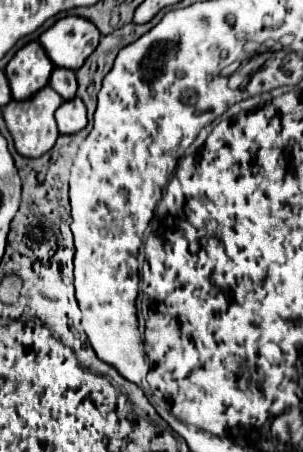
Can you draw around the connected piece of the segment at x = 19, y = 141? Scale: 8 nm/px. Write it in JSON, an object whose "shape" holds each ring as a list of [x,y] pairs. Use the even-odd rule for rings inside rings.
{"shape":[[[46,86],[46,88],[38,90],[28,100],[12,100],[10,104],[6,104],[4,120],[6,120],[6,126],[8,126],[10,134],[12,134],[12,138],[14,138],[14,146],[22,156],[38,158],[38,156],[46,154],[54,146],[54,142],[58,138],[54,112],[62,102],[64,102],[62,96],[58,96],[56,92],[52,92],[50,86]]]}

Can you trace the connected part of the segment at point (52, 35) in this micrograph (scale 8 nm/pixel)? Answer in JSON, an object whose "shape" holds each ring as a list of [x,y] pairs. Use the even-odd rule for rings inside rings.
{"shape":[[[64,16],[42,32],[40,44],[54,66],[78,70],[98,46],[98,28],[80,16]]]}

